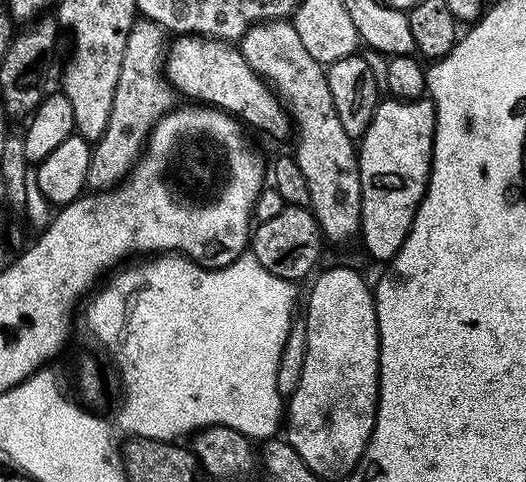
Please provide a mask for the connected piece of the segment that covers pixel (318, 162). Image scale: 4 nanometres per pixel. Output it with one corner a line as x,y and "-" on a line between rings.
290,19
269,20
261,24
251,25
251,29
243,35
237,44
239,52
249,62
249,66
258,76
262,76
268,85
277,93
286,111
295,119
295,128
299,133
295,136
293,155
301,174
305,176
305,186
309,186
309,207
315,215
315,221
323,232
324,241
343,244
360,235
363,219
361,218
361,178
359,177
359,157
356,141
345,134
345,126
341,126
341,118
337,118
337,110
333,106
333,94
329,94
327,74
324,65
319,64
297,34
294,23

